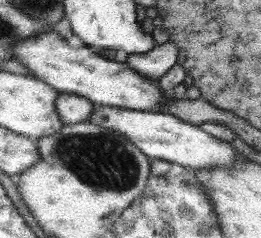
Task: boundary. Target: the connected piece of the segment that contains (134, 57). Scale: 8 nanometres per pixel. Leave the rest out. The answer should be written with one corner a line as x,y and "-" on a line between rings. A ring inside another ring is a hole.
166,41
147,53
129,53
124,62
139,75
157,81
172,65
175,65
176,61
177,46
173,42

